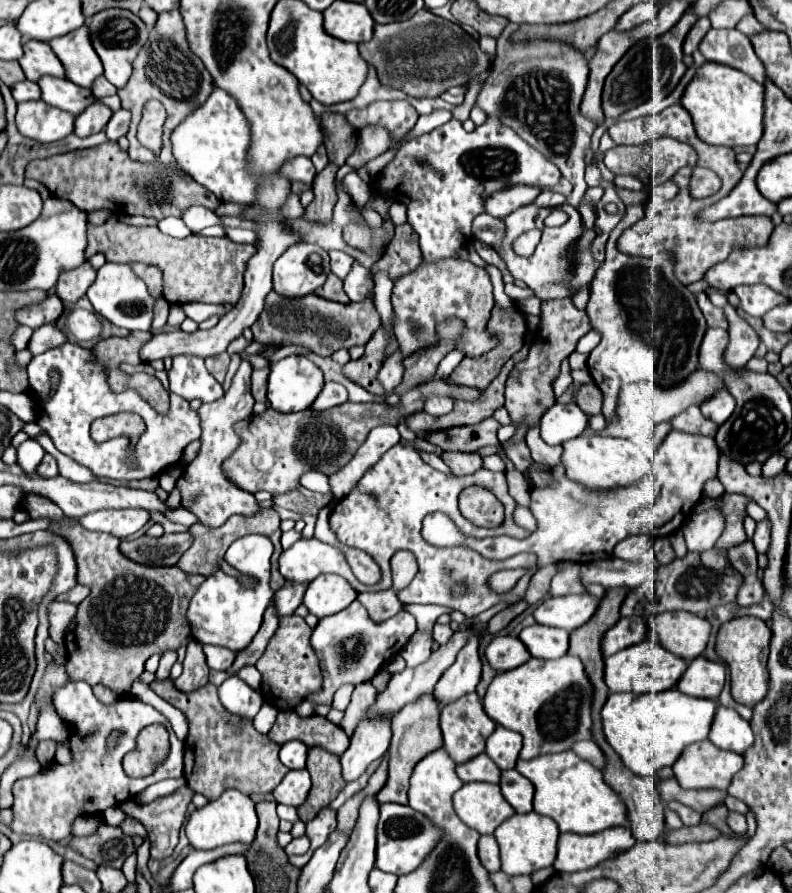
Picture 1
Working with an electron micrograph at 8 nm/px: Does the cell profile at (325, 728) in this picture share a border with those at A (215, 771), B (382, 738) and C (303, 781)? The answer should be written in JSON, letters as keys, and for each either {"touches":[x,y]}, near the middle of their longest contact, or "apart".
{"A":{"touches":[273,740]},"B":{"touches":[347,746]},"C":"apart"}

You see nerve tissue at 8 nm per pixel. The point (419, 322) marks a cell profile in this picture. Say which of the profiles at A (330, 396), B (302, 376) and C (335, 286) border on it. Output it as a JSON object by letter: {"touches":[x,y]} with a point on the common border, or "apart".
{"A":"apart","B":"apart","C":"apart"}

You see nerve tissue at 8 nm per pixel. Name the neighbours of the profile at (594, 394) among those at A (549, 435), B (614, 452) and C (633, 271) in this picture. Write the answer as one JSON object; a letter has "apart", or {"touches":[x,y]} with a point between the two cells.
{"A":{"touches":[581,409]},"B":"apart","C":{"touches":[601,393]}}

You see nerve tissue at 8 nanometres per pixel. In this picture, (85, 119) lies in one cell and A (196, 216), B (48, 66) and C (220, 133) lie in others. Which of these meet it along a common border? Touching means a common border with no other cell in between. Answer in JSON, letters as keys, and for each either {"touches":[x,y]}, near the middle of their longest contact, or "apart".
{"A":"apart","B":"apart","C":"apart"}

